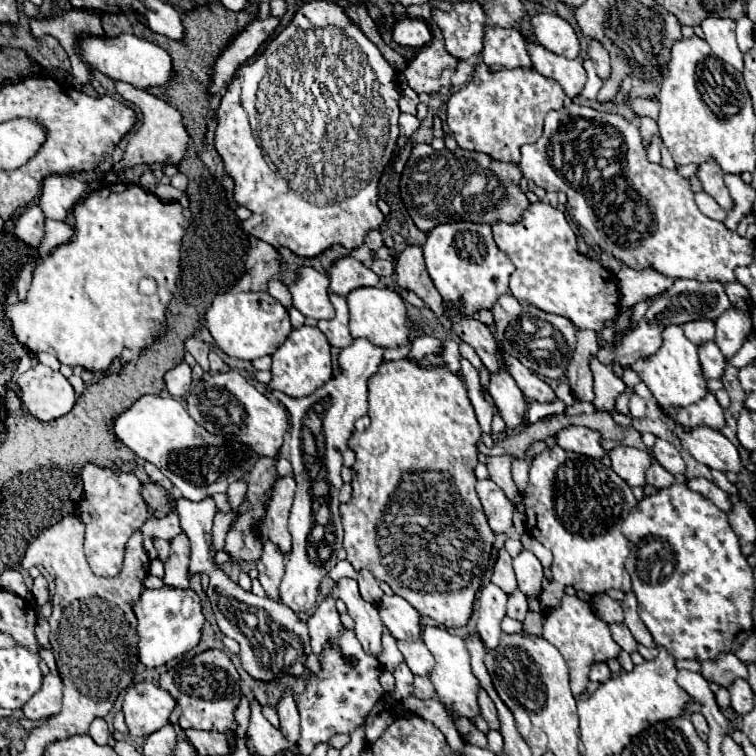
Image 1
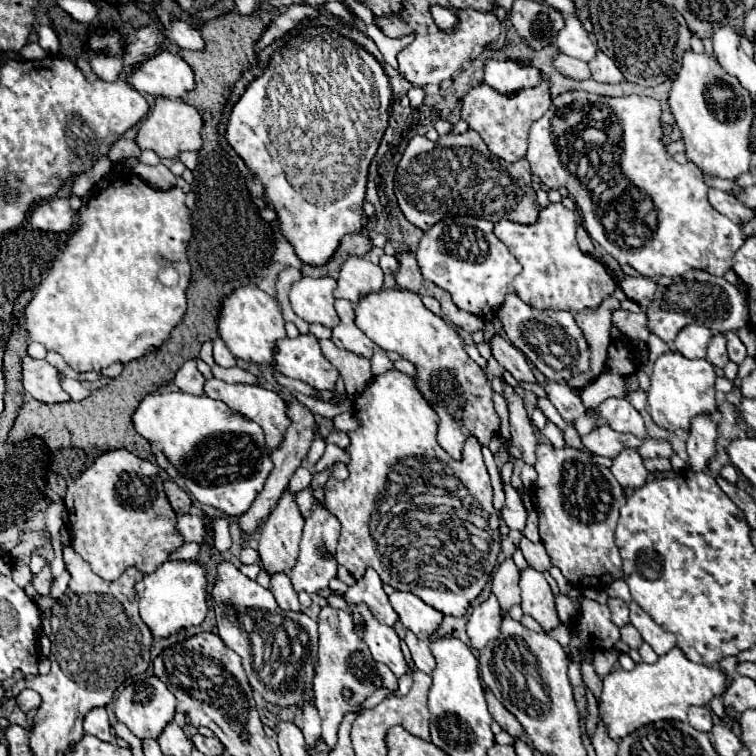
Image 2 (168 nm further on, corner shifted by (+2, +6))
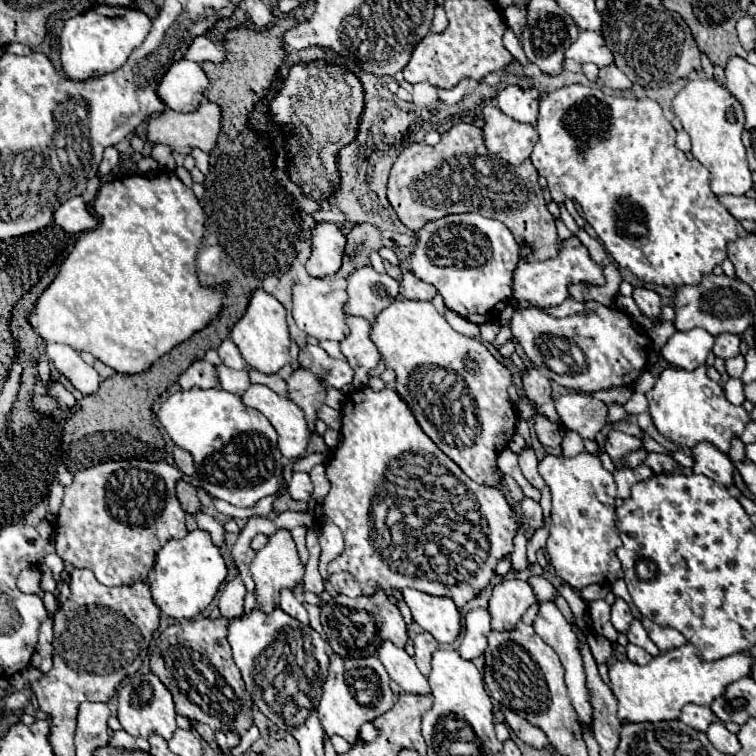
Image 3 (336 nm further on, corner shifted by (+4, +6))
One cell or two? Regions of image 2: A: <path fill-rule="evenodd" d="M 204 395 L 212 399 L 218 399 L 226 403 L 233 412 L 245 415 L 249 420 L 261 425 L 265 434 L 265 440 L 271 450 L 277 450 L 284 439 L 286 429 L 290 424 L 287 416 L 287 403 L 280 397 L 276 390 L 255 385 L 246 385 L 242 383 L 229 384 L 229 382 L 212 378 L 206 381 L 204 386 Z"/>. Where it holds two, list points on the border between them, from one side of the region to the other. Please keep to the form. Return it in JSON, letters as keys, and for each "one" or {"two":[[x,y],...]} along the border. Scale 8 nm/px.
{"A":"one"}

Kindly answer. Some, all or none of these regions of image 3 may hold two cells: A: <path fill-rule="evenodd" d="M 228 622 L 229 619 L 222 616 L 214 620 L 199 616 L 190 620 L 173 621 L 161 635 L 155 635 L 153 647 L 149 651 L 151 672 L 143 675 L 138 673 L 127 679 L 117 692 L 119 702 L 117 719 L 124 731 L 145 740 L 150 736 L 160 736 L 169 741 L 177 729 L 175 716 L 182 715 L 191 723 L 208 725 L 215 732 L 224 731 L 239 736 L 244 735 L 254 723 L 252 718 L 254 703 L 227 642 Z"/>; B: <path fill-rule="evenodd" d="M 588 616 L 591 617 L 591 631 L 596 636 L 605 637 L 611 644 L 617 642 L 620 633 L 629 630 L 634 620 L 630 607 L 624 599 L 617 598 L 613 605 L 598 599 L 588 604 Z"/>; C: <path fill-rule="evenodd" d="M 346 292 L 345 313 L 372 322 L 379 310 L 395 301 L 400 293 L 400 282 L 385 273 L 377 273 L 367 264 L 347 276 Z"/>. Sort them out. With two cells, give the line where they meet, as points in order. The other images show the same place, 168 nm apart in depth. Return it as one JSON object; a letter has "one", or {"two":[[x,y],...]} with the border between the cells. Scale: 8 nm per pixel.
{"A":{"two":[[151,672],[169,691],[176,714]]},"B":{"two":[[610,605],[610,622],[619,633]]},"C":"one"}

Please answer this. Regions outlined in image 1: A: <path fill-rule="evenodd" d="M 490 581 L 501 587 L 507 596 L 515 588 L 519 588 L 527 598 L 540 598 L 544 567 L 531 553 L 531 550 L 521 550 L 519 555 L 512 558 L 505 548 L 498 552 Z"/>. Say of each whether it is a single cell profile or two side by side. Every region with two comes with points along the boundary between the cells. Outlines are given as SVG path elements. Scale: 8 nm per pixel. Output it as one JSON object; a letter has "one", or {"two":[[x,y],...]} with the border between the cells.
{"A":{"two":[[512,558],[511,566],[518,587]]}}

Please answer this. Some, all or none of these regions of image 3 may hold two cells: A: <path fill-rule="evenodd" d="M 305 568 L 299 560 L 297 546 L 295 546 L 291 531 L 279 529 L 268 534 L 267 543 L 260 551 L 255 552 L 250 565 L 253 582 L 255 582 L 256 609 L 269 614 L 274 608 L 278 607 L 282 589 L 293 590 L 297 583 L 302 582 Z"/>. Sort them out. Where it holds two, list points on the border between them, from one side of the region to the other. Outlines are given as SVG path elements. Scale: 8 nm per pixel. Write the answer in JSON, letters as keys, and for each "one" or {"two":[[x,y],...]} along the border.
{"A":"one"}

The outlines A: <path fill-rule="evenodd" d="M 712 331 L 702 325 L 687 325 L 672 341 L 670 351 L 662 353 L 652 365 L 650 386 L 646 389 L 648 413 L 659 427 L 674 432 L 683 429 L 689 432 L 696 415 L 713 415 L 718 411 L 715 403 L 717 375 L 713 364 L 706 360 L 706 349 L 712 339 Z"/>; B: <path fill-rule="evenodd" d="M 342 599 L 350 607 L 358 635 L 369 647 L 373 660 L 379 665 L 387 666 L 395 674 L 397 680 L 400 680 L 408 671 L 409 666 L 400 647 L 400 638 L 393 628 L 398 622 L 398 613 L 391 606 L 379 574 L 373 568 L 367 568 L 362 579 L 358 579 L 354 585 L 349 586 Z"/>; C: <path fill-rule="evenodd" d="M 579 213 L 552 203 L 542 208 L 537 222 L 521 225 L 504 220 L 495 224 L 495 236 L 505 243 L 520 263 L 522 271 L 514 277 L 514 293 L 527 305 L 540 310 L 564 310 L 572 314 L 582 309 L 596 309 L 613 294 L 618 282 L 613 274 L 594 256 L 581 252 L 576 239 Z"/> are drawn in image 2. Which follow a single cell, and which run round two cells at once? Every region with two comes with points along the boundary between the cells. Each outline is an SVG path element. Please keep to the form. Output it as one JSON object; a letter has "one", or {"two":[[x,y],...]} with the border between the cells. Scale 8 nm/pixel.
{"A":{"two":[[671,349],[679,352],[686,358],[703,358],[705,360]]},"B":{"two":[[350,607],[362,602],[377,621],[392,627]]},"C":"one"}

